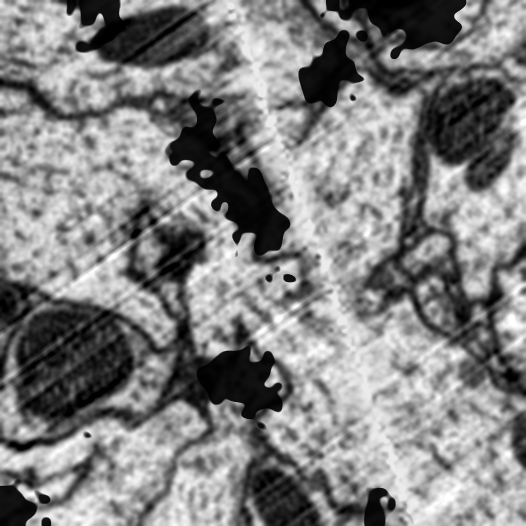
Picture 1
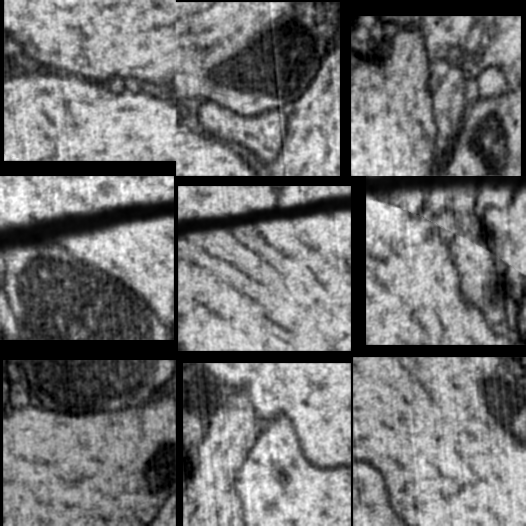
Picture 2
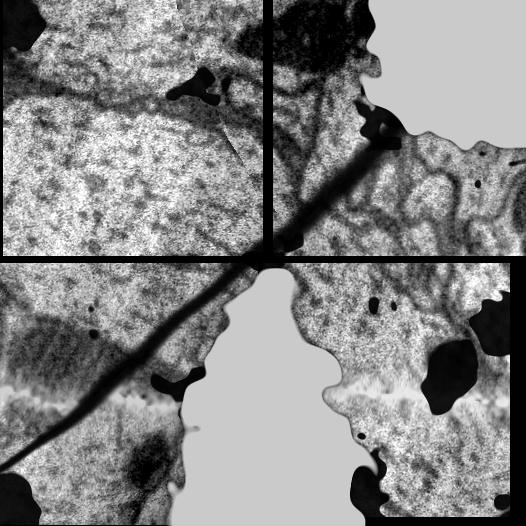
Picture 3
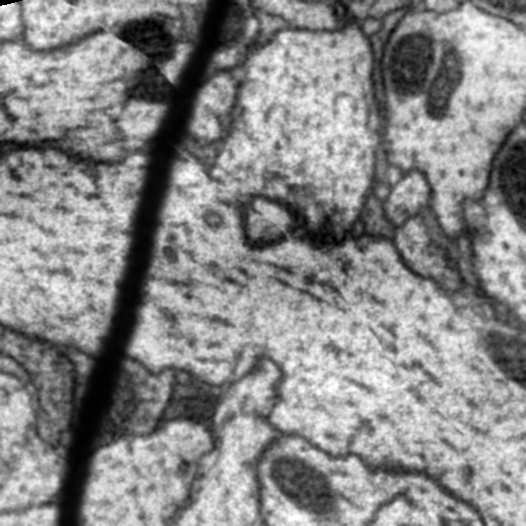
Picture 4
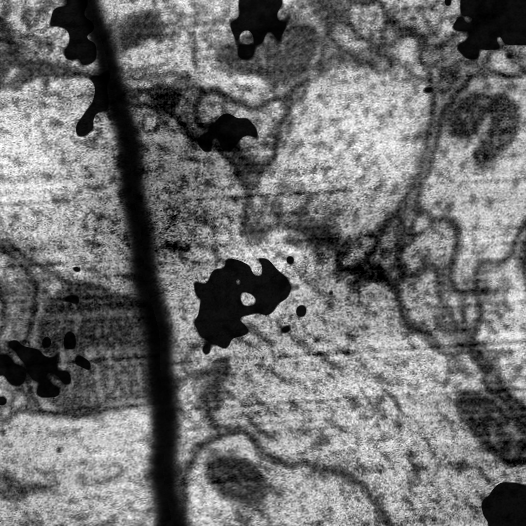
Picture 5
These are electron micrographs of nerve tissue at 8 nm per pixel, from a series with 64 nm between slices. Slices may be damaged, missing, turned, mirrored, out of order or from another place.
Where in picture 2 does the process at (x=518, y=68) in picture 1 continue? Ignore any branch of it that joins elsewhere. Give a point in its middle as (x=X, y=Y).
(x=491, y=82)

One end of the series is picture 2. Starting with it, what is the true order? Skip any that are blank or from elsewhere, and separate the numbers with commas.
2, 3, 5, 4, 1

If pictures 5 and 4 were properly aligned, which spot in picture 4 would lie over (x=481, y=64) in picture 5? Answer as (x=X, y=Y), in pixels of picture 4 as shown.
(x=415, y=2)

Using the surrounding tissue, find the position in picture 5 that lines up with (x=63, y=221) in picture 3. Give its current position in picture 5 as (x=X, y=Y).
(x=85, y=198)

